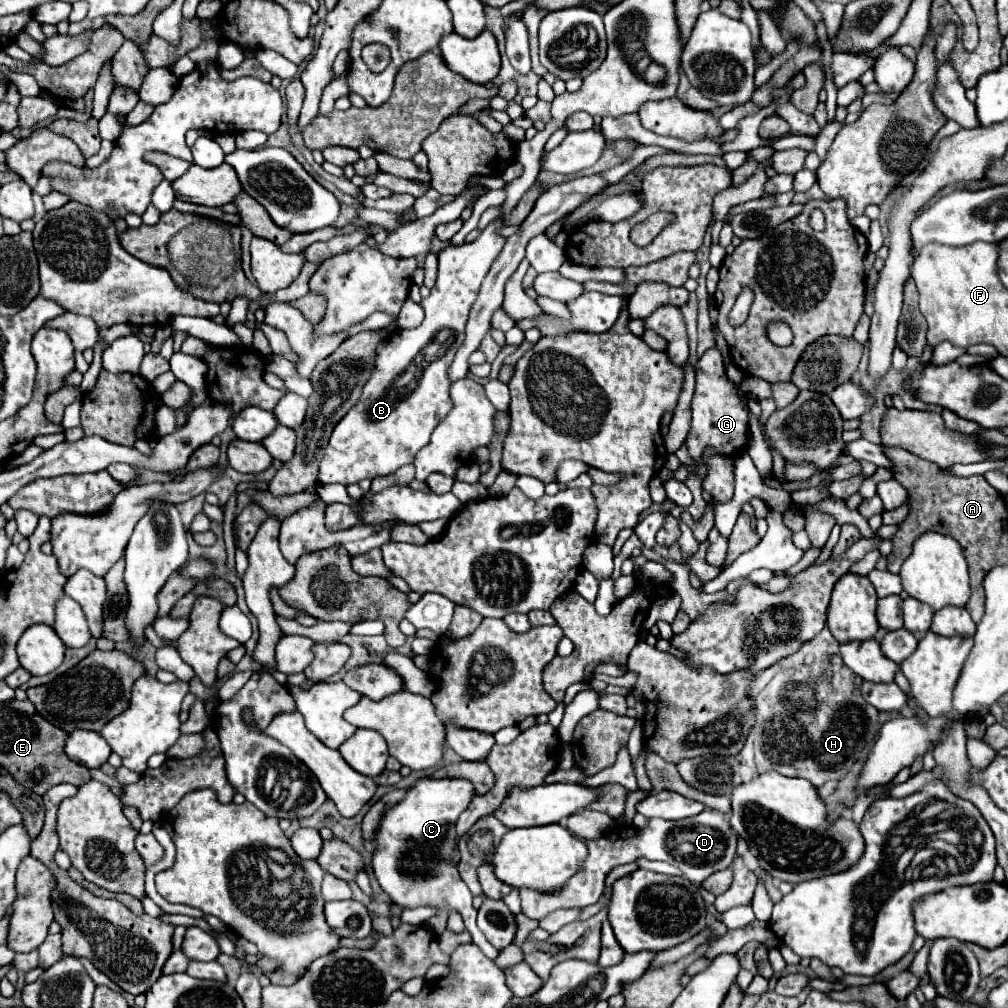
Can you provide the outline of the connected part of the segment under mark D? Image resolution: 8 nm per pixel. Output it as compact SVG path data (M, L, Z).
M705 808L701 814L685 818L685 820L661 820L653 818L649 820L649 826L645 830L637 830L633 826L615 826L607 832L607 836L601 836L597 840L585 840L589 848L589 856L585 864L579 868L577 876L569 880L567 888L561 892L553 894L541 894L533 892L529 888L521 888L521 908L523 914L529 918L541 920L549 912L559 910L559 908L573 908L573 906L589 906L599 900L603 894L605 878L607 874L625 862L635 862L637 858L647 858L647 860L663 860L673 866L677 866L683 876L691 882L701 884L705 878L709 878L717 870L725 870L731 866L735 858L735 846L737 846L737 834L733 828L725 822L723 814L719 810Z

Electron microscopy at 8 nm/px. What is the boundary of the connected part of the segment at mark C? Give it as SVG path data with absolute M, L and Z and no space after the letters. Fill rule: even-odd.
M463 778L419 780L407 792L407 796L399 804L387 808L379 820L377 832L373 836L373 874L391 898L391 902L401 908L431 906L437 910L437 914L461 914L465 930L471 934L472 941L489 959L494 960L498 951L477 928L477 910L473 908L473 894L461 880L457 864L453 864L457 848L455 822L459 814L469 806L469 796L473 796L473 792L473 784Z

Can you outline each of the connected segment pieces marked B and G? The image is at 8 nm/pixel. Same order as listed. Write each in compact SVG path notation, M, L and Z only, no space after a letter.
M495 218L475 242L461 244L461 246L451 244L437 252L437 258L439 258L437 282L431 288L431 294L421 300L421 306L425 310L423 324L413 330L399 330L399 328L393 330L387 336L387 340L377 348L373 376L367 380L359 402L345 414L345 418L341 418L341 422L335 426L331 434L325 458L321 460L321 466L319 466L319 484L337 482L347 486L347 484L357 484L363 478L373 480L375 476L395 474L401 466L411 464L415 454L429 444L429 436L433 428L453 408L453 402L449 396L451 380L447 376L447 370L455 358L457 348L465 338L467 314L479 296L483 278L489 272L495 258L499 256L501 248L505 246L505 236L501 236L501 228L505 226L507 226L505 218Z
M717 348L707 350L699 362L697 362L697 386L695 386L695 394L693 394L693 402L691 402L691 412L693 412L693 422L691 422L691 430L687 436L687 448L689 454L697 460L699 466L699 478L705 478L705 464L701 462L701 452L705 446L713 446L715 450L727 454L727 456L737 456L735 452L739 452L745 446L747 440L747 412L741 406L735 390L731 388L725 370L723 370L723 362L721 362L721 354Z

